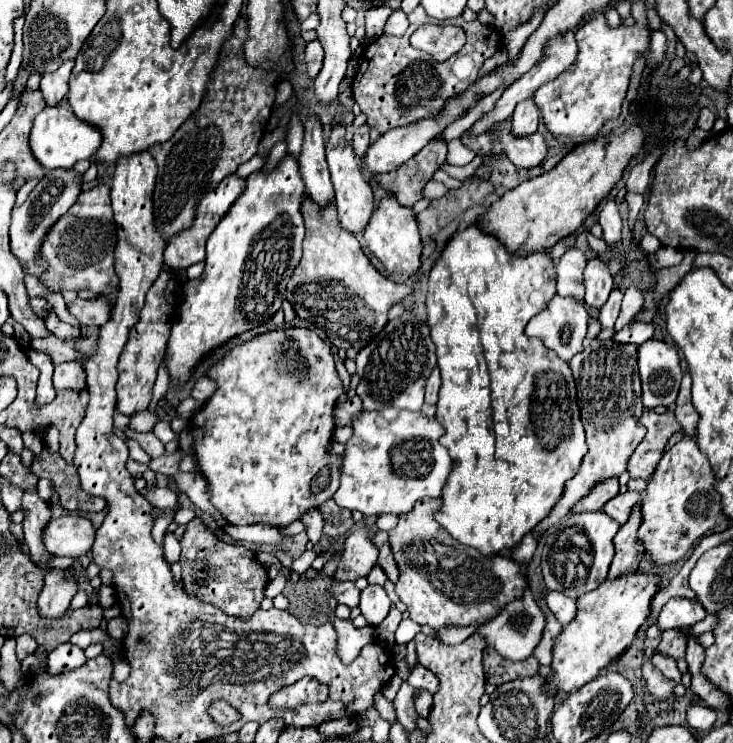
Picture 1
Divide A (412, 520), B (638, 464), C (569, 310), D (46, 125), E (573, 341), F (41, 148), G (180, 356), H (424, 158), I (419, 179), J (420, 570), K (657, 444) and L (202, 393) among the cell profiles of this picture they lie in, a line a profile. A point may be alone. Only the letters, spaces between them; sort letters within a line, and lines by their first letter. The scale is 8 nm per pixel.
A J
B K
C E
D F
G
H I
L

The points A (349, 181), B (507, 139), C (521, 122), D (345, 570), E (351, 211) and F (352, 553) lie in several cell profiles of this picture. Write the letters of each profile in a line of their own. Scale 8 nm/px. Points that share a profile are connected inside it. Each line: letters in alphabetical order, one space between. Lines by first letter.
A E
B
C
D F

